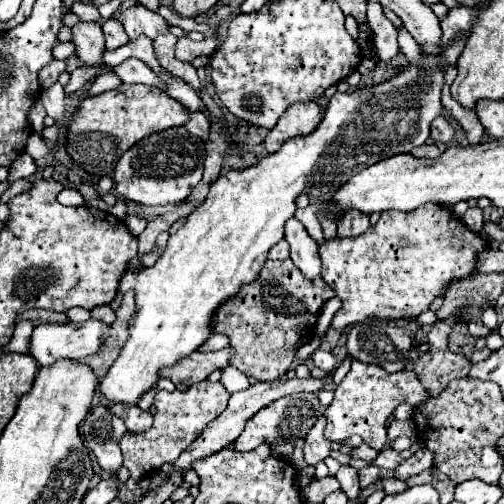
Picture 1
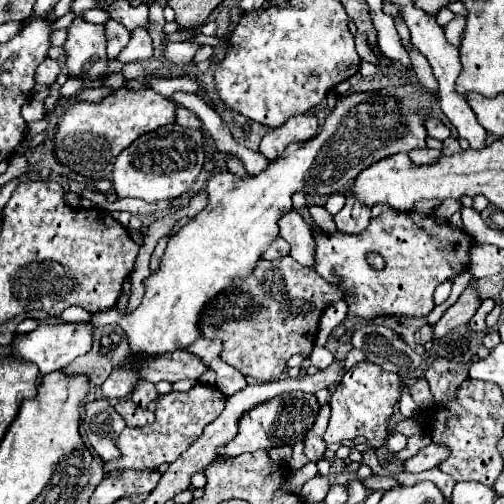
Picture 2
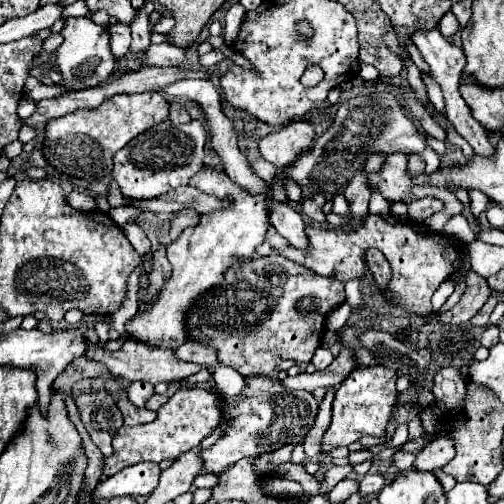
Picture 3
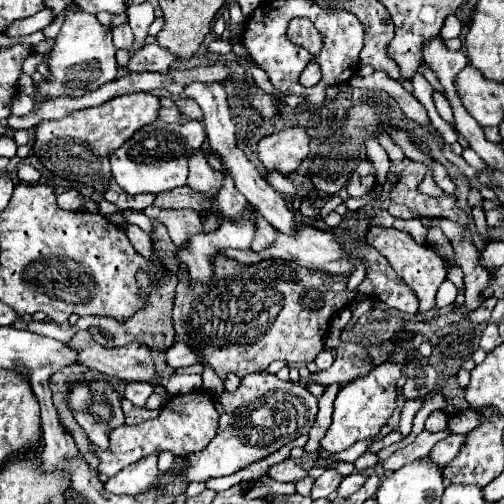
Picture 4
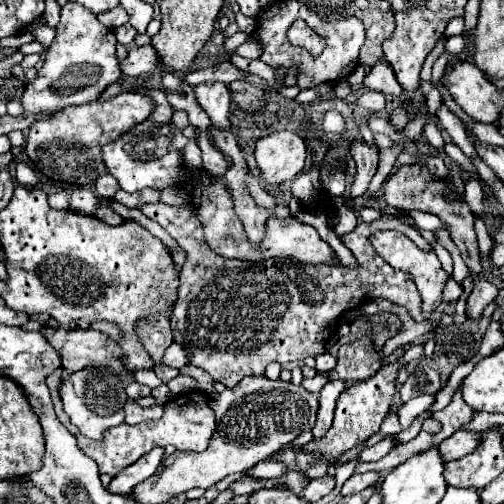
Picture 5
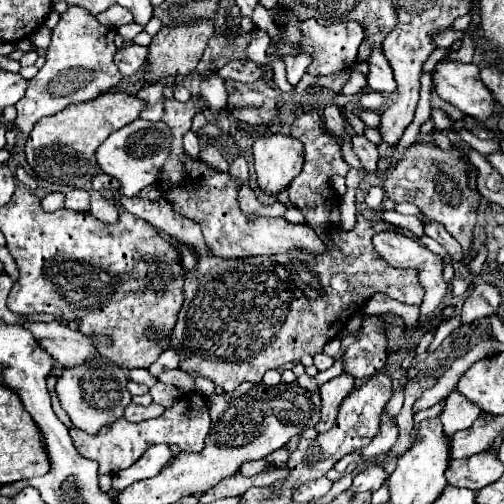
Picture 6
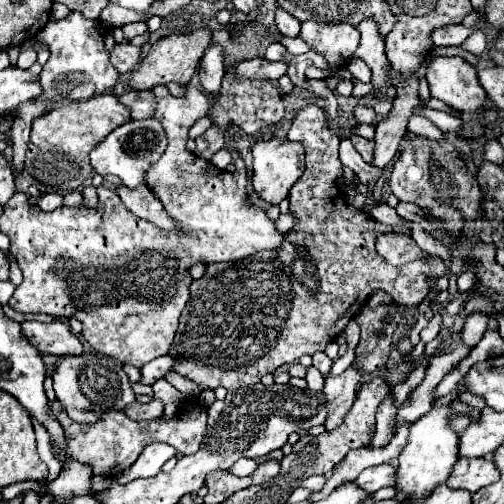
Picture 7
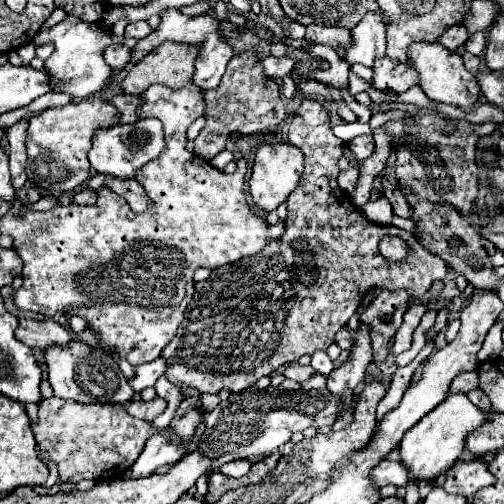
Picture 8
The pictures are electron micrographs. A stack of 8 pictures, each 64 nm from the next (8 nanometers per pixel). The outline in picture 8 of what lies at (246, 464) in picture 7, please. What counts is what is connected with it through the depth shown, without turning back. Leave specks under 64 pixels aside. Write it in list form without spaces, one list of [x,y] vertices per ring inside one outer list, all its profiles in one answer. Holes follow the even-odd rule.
[[[234,460],[234,462],[228,462],[218,468],[218,472],[226,474],[226,476],[244,476],[248,470],[250,470],[248,460]]]

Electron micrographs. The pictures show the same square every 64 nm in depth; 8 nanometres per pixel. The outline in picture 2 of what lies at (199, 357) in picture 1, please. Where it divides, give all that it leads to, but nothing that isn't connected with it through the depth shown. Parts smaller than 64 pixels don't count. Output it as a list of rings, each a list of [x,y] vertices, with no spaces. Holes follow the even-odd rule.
[[[168,352],[168,356],[158,356],[156,360],[144,360],[144,372],[140,372],[140,378],[152,384],[162,380],[176,382],[184,378],[198,380],[204,370],[206,366],[200,358],[188,352]]]

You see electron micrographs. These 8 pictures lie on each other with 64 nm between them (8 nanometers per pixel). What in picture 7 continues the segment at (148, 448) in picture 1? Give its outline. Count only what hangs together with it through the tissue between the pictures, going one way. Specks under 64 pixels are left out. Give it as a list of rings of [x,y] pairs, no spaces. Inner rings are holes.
[[[52,400],[48,404],[48,408],[52,412],[52,418],[58,420],[60,426],[64,428],[64,436],[66,436],[66,446],[62,450],[58,446],[54,446],[50,440],[52,454],[60,462],[66,462],[66,456],[72,456],[78,462],[92,466],[94,476],[106,476],[106,478],[120,476],[120,472],[130,468],[130,464],[136,462],[138,456],[142,454],[142,450],[152,442],[166,442],[166,444],[174,446],[180,454],[192,454],[200,448],[200,442],[206,434],[206,408],[196,400],[186,402],[186,408],[182,408],[168,422],[164,422],[160,418],[136,422],[136,420],[130,420],[124,412],[106,412],[102,416],[102,420],[96,420],[96,424],[78,424],[64,412],[64,406],[60,406],[58,400]]]

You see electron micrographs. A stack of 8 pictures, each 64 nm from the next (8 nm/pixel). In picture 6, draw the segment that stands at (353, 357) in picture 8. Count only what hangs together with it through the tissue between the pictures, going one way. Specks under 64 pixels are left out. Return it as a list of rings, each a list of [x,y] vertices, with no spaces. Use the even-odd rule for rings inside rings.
[[[342,374],[326,384],[320,386],[320,396],[322,396],[322,418],[316,424],[318,432],[328,432],[338,416],[338,408],[344,402],[346,396],[354,390],[354,378],[348,374]]]

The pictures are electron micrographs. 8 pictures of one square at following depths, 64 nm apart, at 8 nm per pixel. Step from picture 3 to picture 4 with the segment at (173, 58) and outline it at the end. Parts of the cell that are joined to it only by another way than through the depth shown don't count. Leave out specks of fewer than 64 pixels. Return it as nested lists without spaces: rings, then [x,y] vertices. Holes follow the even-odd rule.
[[[148,44],[148,46],[142,46],[142,48],[138,48],[134,52],[134,56],[126,64],[126,68],[132,74],[140,74],[140,72],[160,72],[160,74],[166,74],[174,60],[176,58],[172,56],[172,52],[160,48],[158,44]]]

